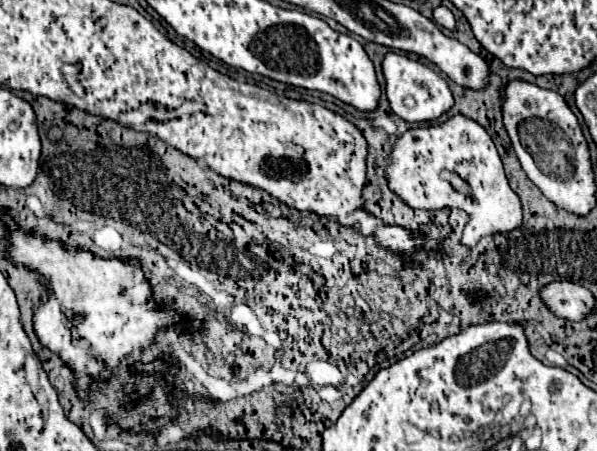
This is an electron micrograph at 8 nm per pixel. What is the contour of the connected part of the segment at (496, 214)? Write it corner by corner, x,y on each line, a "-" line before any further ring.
463,115
443,125
405,131
395,141
385,173
389,189
415,209
463,207
463,211
469,213
469,223
465,225
461,241
467,245
477,243
485,235
515,231
523,223
521,201
509,187
493,139
479,123

